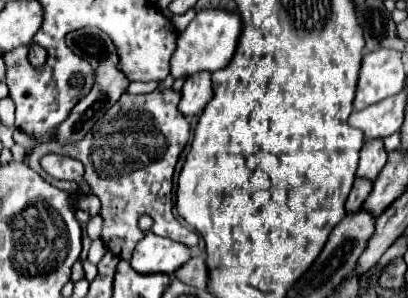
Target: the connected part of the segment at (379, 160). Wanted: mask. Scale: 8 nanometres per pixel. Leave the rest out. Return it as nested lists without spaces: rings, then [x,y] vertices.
[[[369,140],[365,142],[361,150],[361,160],[359,160],[359,170],[357,176],[365,176],[369,180],[375,180],[381,168],[387,162],[387,152],[383,146],[383,140]]]

